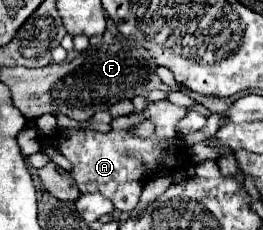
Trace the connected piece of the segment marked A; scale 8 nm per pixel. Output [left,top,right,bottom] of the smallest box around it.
[55,101,191,211]

